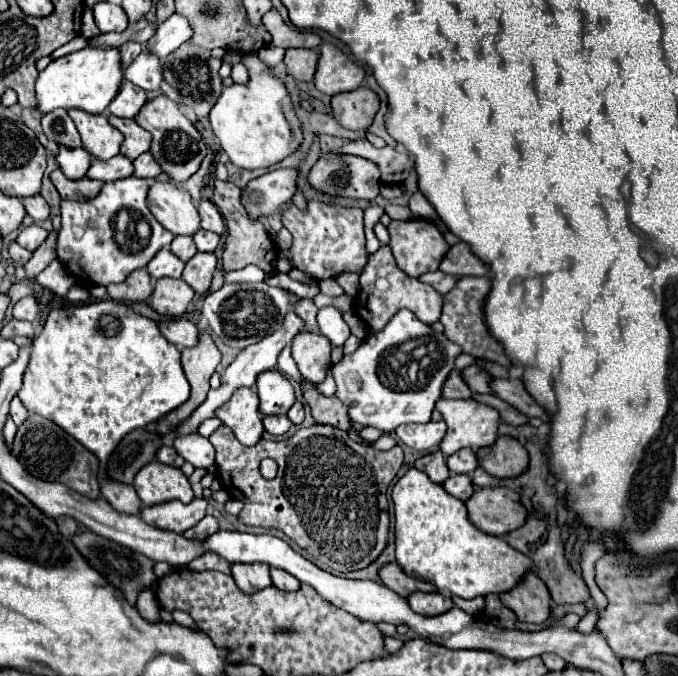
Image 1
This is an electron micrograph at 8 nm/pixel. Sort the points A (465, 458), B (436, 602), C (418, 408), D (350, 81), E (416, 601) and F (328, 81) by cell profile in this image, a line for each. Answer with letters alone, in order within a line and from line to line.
A
B E
C
D F

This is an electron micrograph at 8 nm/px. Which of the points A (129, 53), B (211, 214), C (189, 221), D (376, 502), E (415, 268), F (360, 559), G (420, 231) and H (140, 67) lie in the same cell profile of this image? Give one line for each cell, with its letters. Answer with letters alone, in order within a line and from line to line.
A
B
C
D F
E G
H

